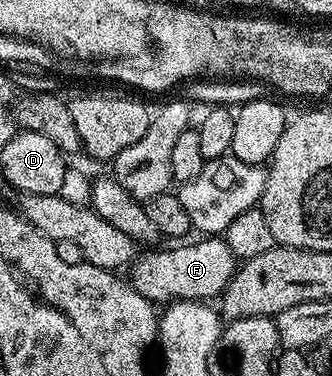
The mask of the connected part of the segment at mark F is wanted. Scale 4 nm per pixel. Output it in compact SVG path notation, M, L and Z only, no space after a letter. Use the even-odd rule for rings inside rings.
M205 236L194 246L181 246L185 244L173 244L170 250L149 250L146 254L141 253L128 267L128 281L135 288L135 292L145 297L152 304L167 304L176 300L213 300L227 288L233 273L237 270L239 259L233 255L231 248L225 243L224 237Z

